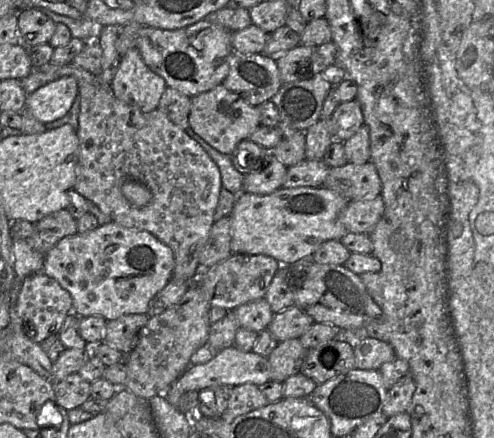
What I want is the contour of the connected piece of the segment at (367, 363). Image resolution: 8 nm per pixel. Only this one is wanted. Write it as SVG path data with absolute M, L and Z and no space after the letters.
M367 337L353 343L355 367L362 370L379 370L382 364L396 358L390 344L376 338Z

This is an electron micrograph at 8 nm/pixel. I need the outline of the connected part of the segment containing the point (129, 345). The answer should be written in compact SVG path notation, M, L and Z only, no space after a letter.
M127 314L107 321L103 342L128 355L136 346L139 333L148 319L146 314Z

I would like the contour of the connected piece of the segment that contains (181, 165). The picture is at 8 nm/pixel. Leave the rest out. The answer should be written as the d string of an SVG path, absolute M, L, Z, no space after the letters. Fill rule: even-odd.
M50 62L40 67L33 67L47 74L58 74L59 76L73 76L78 83L78 94L80 96L80 111L78 120L77 136L79 141L79 157L75 170L75 182L73 190L79 193L85 199L92 201L105 215L111 218L111 221L129 229L145 230L151 233L159 241L167 245L174 256L174 269L172 277L177 280L192 280L200 273L199 256L202 247L206 243L210 229L214 223L213 214L219 200L219 194L221 190L221 176L217 165L208 156L205 150L193 140L184 130L173 124L164 113L155 109L150 112L143 112L139 108L129 105L115 97L111 85L104 84L99 81L92 73L75 66L73 64L55 65ZM127 180L134 180L144 184L152 194L151 202L144 207L137 208L132 206L121 192L122 184Z

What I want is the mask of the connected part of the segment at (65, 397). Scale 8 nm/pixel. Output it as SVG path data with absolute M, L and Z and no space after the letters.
M72 373L62 380L54 381L54 393L56 403L69 411L80 407L91 397L91 383L80 374Z

